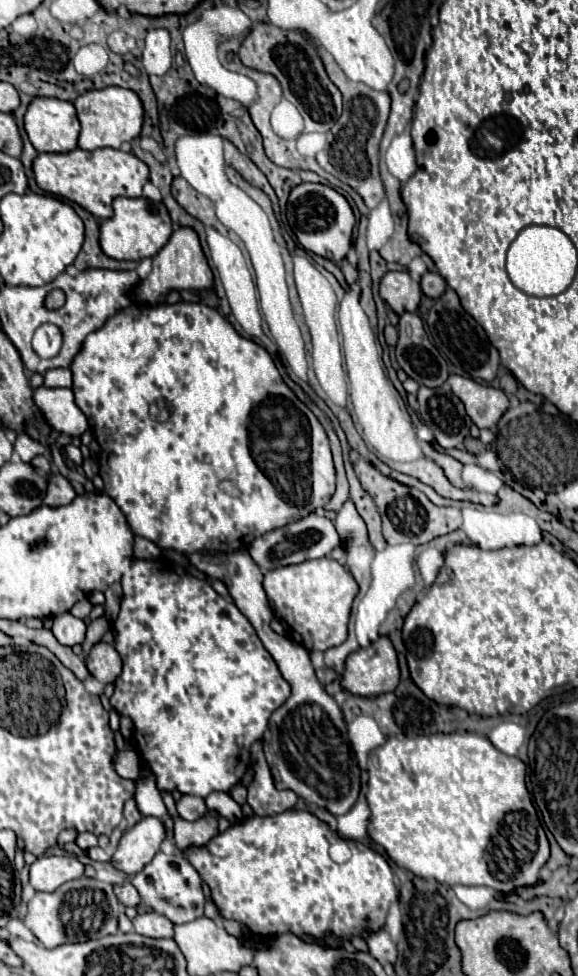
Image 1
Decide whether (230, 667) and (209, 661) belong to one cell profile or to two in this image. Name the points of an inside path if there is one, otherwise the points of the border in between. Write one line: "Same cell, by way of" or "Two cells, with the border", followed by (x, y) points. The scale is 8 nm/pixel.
Same cell, by way of (220, 666)

